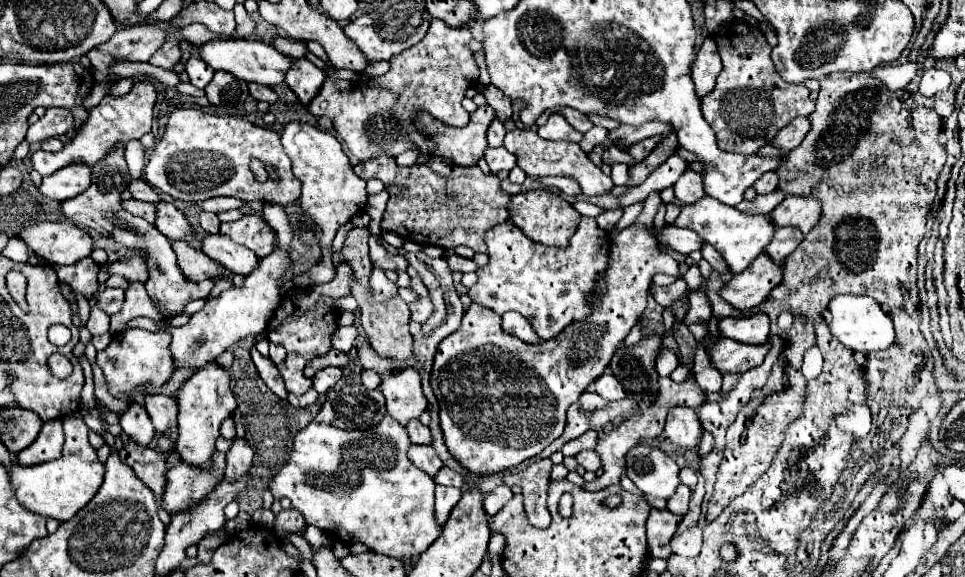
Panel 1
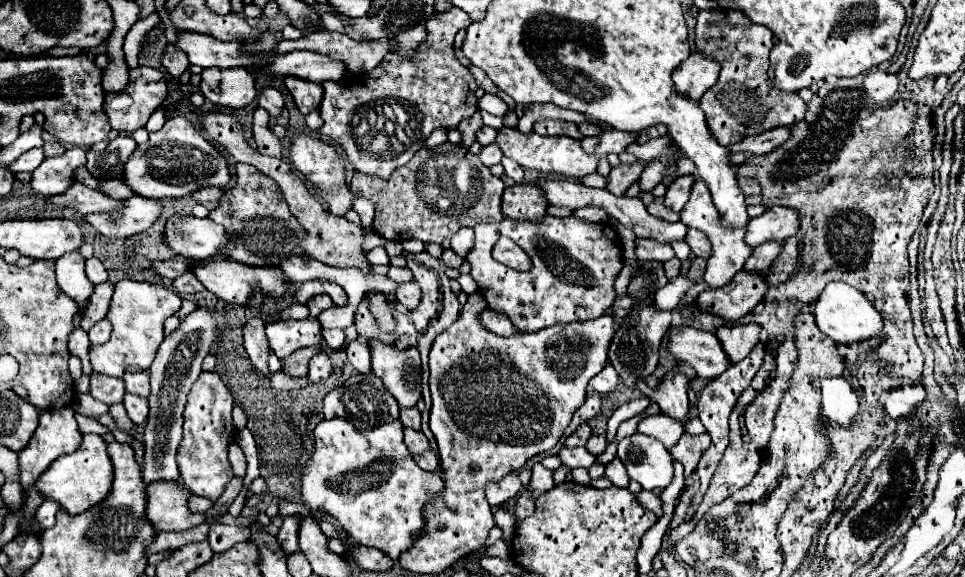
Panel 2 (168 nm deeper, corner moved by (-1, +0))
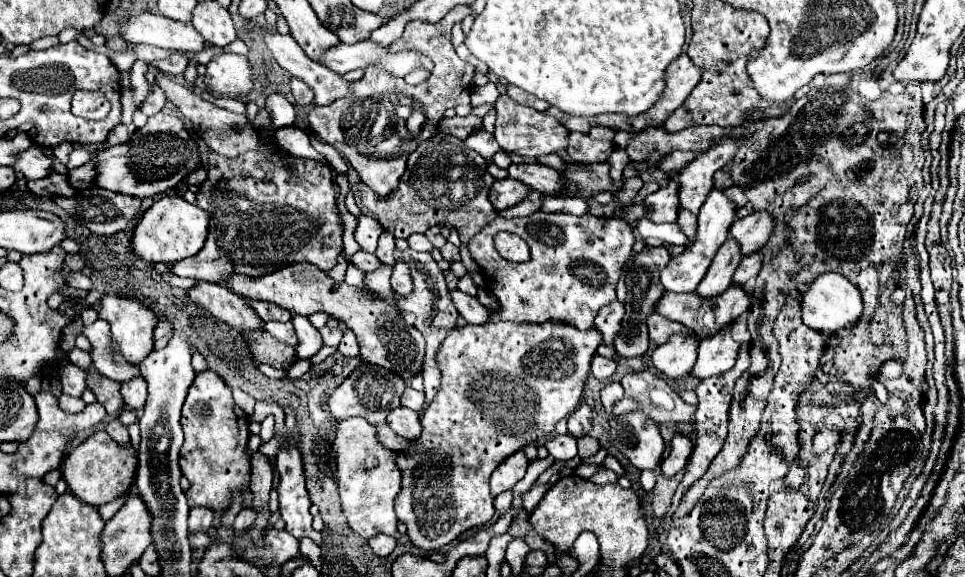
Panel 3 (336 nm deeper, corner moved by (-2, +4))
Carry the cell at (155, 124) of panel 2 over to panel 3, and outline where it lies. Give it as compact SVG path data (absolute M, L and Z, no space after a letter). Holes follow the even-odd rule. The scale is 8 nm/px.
M153 86L153 90L151 90L151 94L147 96L147 100L141 104L141 112L151 118L151 116L155 116L157 112L161 112L161 108L165 106L165 102L167 102L165 92L163 92L159 86Z

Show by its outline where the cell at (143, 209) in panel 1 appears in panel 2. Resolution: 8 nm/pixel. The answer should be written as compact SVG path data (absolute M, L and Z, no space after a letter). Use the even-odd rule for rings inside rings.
M74 182L64 194L56 194L48 198L54 206L70 206L78 210L80 214L90 214L90 212L112 212L120 210L124 204L122 200L112 200L98 190L92 190L80 182Z

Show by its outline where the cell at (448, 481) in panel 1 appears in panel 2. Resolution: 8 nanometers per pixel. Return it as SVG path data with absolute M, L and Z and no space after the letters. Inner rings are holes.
M426 450L424 454L410 454L414 458L414 462L428 472L438 472L438 456L434 450Z

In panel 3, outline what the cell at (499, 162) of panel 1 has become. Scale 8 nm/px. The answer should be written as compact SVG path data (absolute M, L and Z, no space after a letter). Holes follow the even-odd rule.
M481 130L481 132L477 132L477 134L471 134L471 136L465 140L465 144L467 144L471 150L479 152L485 160L491 160L493 154L499 152L499 146L497 146L493 134L489 134L489 132L485 132L485 130Z

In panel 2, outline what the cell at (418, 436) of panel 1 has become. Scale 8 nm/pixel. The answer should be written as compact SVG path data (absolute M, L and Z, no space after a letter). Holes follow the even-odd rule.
M412 406L408 410L400 410L400 422L404 426L410 426L414 430L420 430L420 410L416 406Z

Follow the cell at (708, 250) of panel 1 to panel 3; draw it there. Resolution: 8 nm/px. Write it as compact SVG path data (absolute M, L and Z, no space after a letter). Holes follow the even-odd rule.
M679 210L679 220L677 220L677 224L681 226L681 230L685 232L685 236L693 242L695 240L695 236L697 236L697 216L695 214L689 214L687 210Z

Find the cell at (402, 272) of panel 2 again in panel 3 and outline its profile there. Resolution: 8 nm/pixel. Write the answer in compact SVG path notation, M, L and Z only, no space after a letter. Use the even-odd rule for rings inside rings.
M359 250L351 258L351 264L357 266L357 268L361 268L363 272L375 272L379 266L383 266L383 262L375 254L369 254L369 252L363 252L363 250Z

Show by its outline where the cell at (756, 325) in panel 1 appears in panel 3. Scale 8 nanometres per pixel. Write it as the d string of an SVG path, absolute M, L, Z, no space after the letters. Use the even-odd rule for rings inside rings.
M727 328L699 342L699 356L693 368L693 376L705 380L709 376L723 374L735 366L739 354L739 342L735 342Z

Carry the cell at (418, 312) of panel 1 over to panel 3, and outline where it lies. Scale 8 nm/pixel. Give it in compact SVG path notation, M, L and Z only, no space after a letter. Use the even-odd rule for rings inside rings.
M397 260L393 266L391 274L391 286L393 292L399 296L409 296L413 292L413 280L411 280L411 270L405 260Z

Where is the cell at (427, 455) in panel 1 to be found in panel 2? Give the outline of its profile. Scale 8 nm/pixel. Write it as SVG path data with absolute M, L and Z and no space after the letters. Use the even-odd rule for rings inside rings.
M404 426L404 444L408 446L408 450L412 454L418 454L418 452L424 452L430 448L428 438L420 430L412 430L408 426Z

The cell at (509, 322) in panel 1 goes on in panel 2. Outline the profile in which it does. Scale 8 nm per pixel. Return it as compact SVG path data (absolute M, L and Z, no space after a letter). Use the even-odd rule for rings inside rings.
M488 308L480 312L480 324L488 332L498 334L498 336L512 336L512 334L516 334L516 328L512 326L512 322L504 314L496 314L494 310L488 310Z

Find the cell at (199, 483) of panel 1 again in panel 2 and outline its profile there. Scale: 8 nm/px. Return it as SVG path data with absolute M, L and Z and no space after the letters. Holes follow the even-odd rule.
M156 482L156 484L146 486L146 498L148 498L146 514L156 532L180 530L180 526L194 526L194 524L190 524L192 512L188 510L188 496L190 496L190 492L178 482Z

